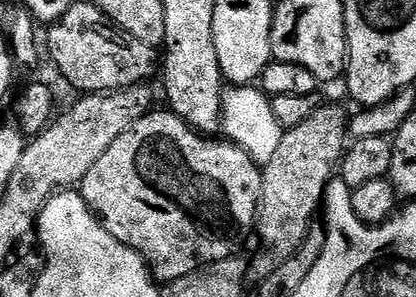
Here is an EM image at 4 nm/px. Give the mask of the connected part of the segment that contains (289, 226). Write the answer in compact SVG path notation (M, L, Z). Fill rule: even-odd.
M324 105L309 117L309 121L301 121L301 125L289 127L284 130L281 137L281 145L275 150L273 157L267 164L261 167L263 172L263 188L259 198L259 216L255 218L255 231L257 239L259 235L259 248L255 251L255 256L249 259L249 275L255 281L262 281L273 273L273 269L285 265L293 253L305 241L307 232L311 230L316 222L315 214L320 214L323 207L323 196L327 193L327 186L333 181L334 173L340 166L345 154L345 148L349 143L349 111L343 107L330 107Z

